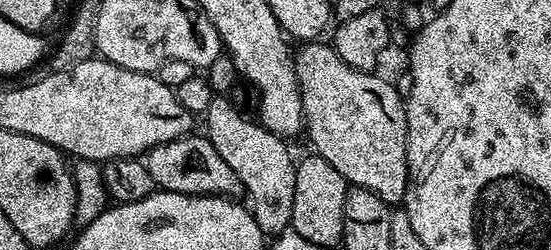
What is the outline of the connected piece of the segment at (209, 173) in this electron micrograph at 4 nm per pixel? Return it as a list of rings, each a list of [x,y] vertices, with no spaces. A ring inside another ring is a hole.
[[[204,134],[179,136],[165,144],[151,148],[143,157],[146,170],[150,170],[150,178],[154,178],[157,189],[178,194],[194,194],[195,196],[226,196],[229,198],[241,191],[241,184],[229,163],[214,150]]]

